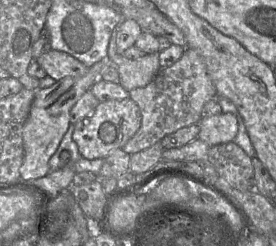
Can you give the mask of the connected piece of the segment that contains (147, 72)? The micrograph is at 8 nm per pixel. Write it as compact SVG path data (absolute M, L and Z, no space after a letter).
M117 28L112 32L109 40L107 57L119 73L120 85L127 91L148 85L160 71L159 56L146 54L144 57L131 60L117 52Z

